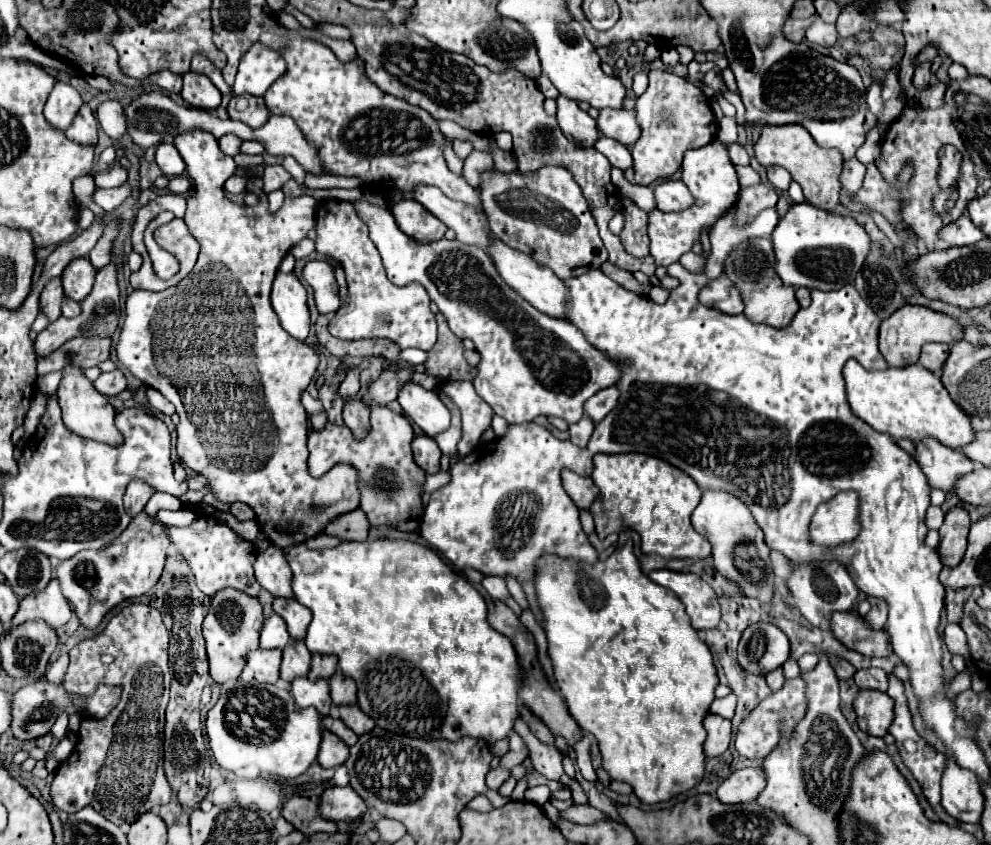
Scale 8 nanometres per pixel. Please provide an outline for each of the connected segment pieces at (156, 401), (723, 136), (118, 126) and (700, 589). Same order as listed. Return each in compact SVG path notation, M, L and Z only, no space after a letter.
M148 388L146 390L146 396L148 396L148 402L150 402L150 406L152 408L156 408L156 410L160 410L160 412L164 412L164 414L168 414L168 416L172 416L176 410L174 410L174 406L160 394L160 392L156 392L154 388Z
M724 116L718 122L718 140L738 142L738 122L736 122L736 118Z
M106 100L98 106L98 122L102 128L106 128L106 134L114 140L122 138L126 132L126 118L124 118L124 108L116 100Z
M654 570L648 574L652 582L672 590L692 620L696 630L710 630L720 620L720 606L714 596L714 590L696 574L674 572L674 570Z

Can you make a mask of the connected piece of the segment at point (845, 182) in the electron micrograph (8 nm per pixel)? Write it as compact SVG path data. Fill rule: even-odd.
M852 158L852 160L848 160L848 162L844 164L842 176L840 176L840 184L842 184L842 188L846 190L846 194L848 194L850 198L854 198L854 194L862 188L864 174L866 174L866 166L860 164L856 158Z

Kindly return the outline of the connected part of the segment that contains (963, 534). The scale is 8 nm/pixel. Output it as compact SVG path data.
M954 506L946 512L940 526L940 544L938 554L946 566L958 564L966 552L966 538L970 528L970 516L962 506Z

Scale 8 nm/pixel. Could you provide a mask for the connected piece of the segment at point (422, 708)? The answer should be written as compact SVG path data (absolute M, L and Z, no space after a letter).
M372 540L372 542L342 542L336 548L324 548L324 550L314 550L308 548L306 544L290 546L284 550L284 556L292 568L294 580L292 580L292 590L294 598L310 608L312 612L312 622L306 632L306 646L310 652L318 654L336 654L338 656L338 666L340 670L354 678L358 686L358 706L362 712L366 712L380 728L410 736L410 738L424 738L424 740L460 740L464 736L470 738L484 738L486 742L498 742L502 738L508 738L508 734L514 730L514 722L520 718L520 706L518 706L518 690L522 688L522 666L518 662L518 656L514 652L512 642L496 632L490 622L488 622L488 610L482 594L454 568L450 568L436 552L430 548L408 542L408 540Z

